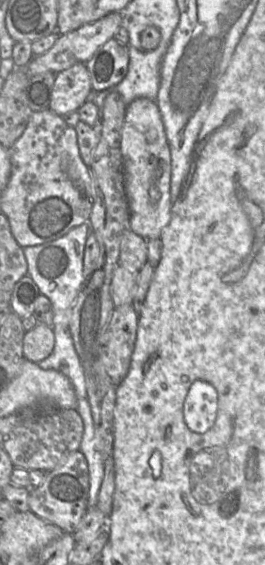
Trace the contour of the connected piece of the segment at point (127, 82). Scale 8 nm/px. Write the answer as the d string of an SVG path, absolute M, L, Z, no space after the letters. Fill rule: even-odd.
M160 39L156 49L139 51L135 47L128 47L128 72L124 79L116 86L95 93L92 101L98 108L98 119L102 121L105 98L111 92L117 92L128 106L138 98L157 100L160 86L160 69L168 46Z

